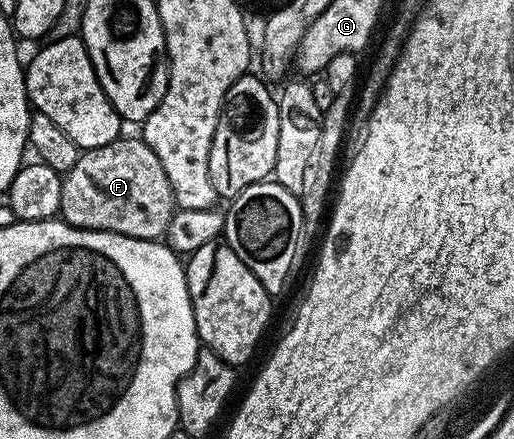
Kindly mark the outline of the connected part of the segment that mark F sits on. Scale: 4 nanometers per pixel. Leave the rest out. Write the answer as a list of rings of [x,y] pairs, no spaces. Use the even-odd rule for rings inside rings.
[[[118,139],[109,146],[88,148],[62,179],[58,215],[78,228],[159,240],[177,211],[165,166],[144,140]]]

